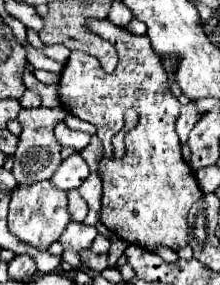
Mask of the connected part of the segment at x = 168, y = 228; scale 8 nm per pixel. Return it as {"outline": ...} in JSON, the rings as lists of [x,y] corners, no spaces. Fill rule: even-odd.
{"outline":[[[94,20],[88,24],[88,28],[96,34],[100,34],[102,38],[106,38],[116,50],[118,50],[118,66],[112,74],[106,74],[98,62],[96,56],[84,54],[74,50],[60,74],[60,102],[62,106],[72,114],[78,116],[90,124],[96,126],[96,136],[102,142],[104,148],[104,156],[100,160],[100,168],[98,174],[102,178],[102,208],[100,208],[100,222],[116,236],[120,236],[124,242],[140,246],[148,252],[156,252],[158,246],[166,246],[172,250],[178,250],[182,246],[188,244],[188,210],[192,208],[194,202],[198,202],[202,198],[202,190],[198,188],[194,170],[184,162],[182,152],[180,152],[180,140],[178,134],[174,132],[174,124],[176,118],[180,114],[180,102],[178,98],[172,96],[170,88],[168,88],[168,74],[162,66],[160,56],[152,50],[148,36],[136,36],[132,32],[128,32],[126,28],[114,26],[108,20]],[[128,110],[138,112],[140,120],[136,124],[136,128],[126,132],[126,156],[122,160],[114,158],[112,154],[112,134],[124,128],[124,114]]]}

